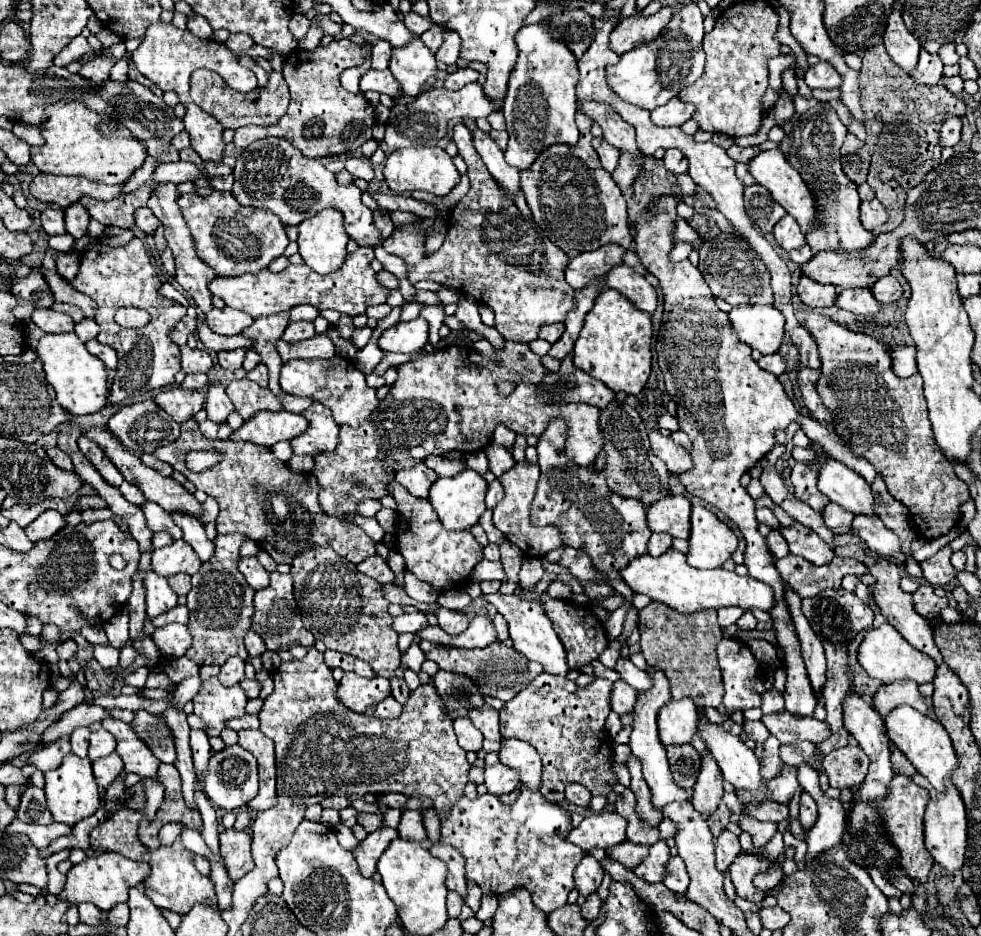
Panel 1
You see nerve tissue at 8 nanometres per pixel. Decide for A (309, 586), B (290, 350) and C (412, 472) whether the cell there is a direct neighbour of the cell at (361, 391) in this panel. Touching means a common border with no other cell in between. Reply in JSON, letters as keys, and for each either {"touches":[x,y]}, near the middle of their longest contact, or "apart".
{"A":"apart","B":{"touches":[309,358]},"C":"apart"}

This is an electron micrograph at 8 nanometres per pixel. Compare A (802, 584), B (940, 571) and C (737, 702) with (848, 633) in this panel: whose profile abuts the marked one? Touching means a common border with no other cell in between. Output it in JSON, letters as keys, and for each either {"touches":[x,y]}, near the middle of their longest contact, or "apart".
{"A":{"touches":[821,591]},"B":"apart","C":"apart"}

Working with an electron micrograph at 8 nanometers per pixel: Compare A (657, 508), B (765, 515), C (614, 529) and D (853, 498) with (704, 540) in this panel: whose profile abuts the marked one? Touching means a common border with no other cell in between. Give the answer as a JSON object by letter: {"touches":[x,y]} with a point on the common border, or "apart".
{"A":{"touches":[690,520]},"B":"apart","C":"apart","D":"apart"}

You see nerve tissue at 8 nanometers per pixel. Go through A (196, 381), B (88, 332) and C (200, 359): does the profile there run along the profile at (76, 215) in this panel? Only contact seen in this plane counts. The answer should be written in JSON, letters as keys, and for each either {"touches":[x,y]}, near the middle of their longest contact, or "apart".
{"A":"apart","B":"apart","C":"apart"}

